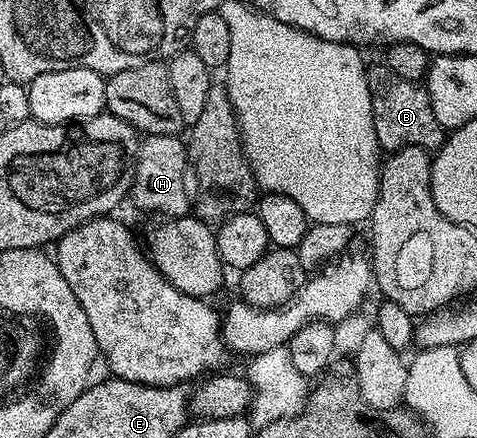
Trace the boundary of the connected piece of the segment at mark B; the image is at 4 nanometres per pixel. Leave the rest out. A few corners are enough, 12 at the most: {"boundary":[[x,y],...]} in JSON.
{"boundary":[[368,66],[384,152],[439,150],[445,129],[426,86]]}

